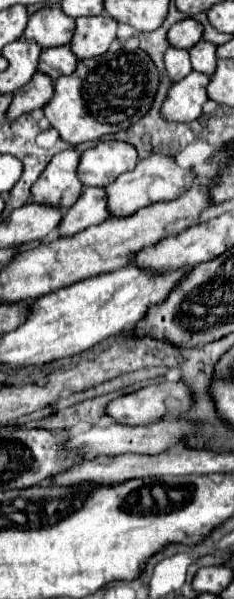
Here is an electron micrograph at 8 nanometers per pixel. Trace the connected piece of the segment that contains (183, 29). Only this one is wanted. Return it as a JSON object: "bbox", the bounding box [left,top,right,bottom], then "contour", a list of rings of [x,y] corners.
{"bbox":[167,19,203,49],"contour":[[[183,19],[167,31],[167,41],[177,49],[191,49],[203,37],[203,25],[195,19]]]}

